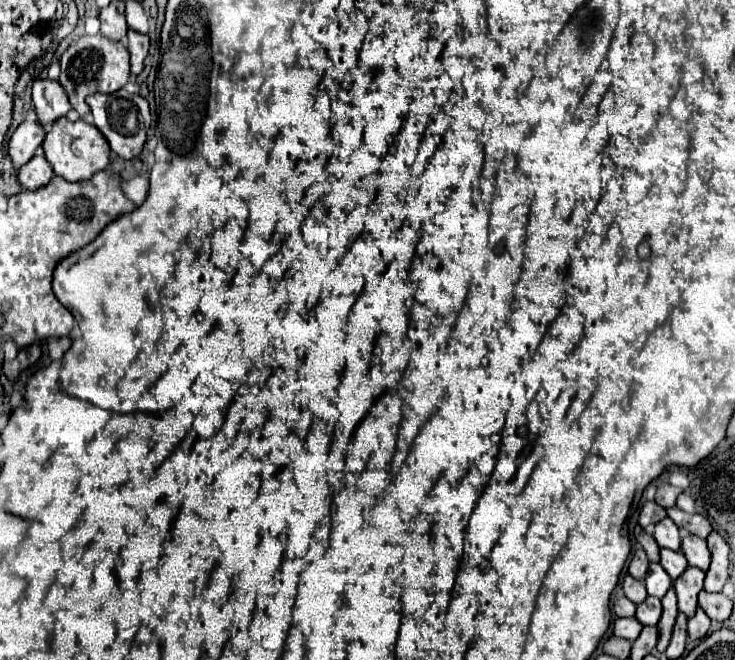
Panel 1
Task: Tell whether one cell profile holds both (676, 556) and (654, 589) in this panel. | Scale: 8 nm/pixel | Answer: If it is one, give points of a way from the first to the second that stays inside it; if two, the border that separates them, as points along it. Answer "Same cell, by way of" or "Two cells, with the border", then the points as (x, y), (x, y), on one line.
Two cells, with the border (659, 562), (660, 565), (662, 565), (662, 567), (666, 570), (666, 573), (668, 573), (668, 575), (673, 580)

